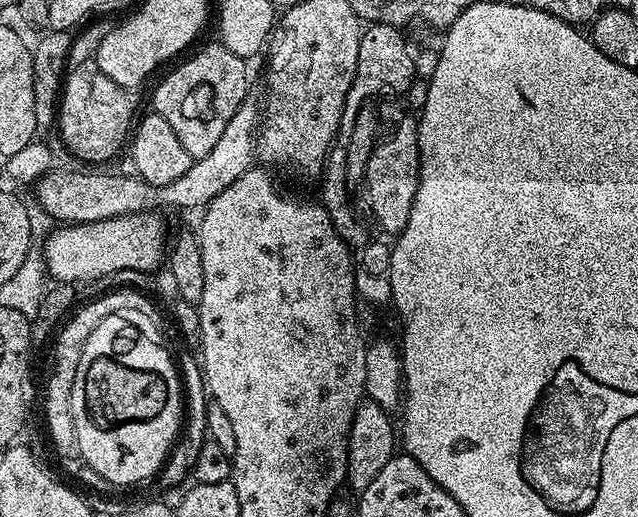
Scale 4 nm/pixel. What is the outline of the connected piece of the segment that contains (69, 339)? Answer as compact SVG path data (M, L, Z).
M120 288L117 292L108 292L105 296L90 301L89 304L81 303L61 323L55 333L56 349L52 352L52 373L48 376L48 385L42 388L42 400L44 396L44 424L48 427L52 448L58 455L75 457L78 453L78 434L74 430L72 413L72 391L74 374L78 374L78 358L86 346L86 338L90 338L90 334L98 330L98 322L102 322L107 316L112 316L112 308L136 308L136 304L144 304L147 298L143 291L135 292L132 288Z

